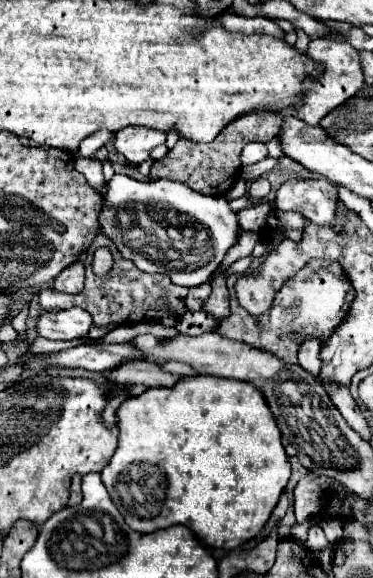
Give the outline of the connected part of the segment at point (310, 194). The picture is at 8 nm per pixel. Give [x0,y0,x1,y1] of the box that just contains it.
[274,179,346,233]

